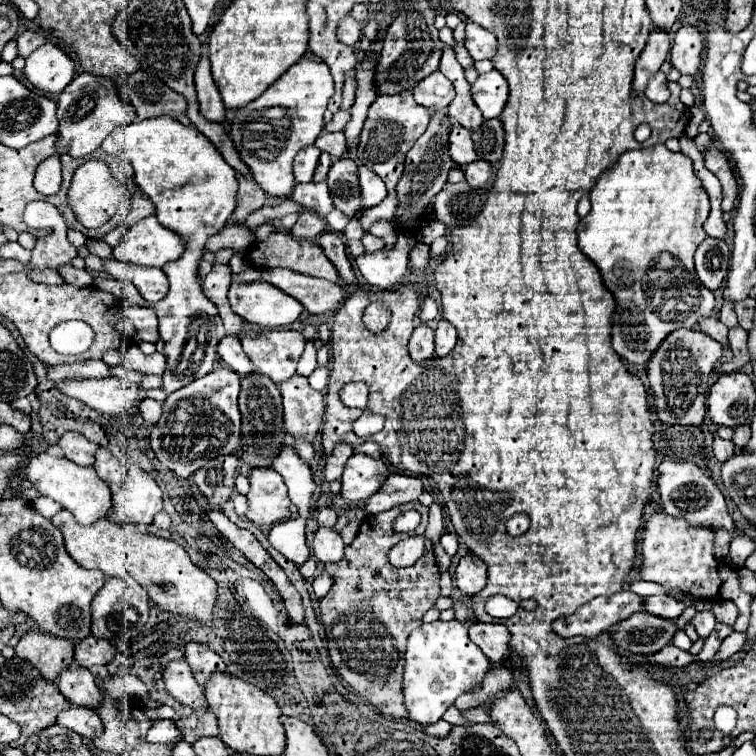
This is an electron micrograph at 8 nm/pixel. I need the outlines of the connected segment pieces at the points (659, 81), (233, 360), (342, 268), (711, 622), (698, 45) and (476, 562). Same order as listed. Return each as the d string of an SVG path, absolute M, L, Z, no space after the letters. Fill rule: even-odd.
M659 71L655 77L651 77L651 81L649 81L649 85L647 85L644 94L647 95L647 99L651 99L653 103L665 103L670 97L667 84L668 80L665 73Z
M225 335L223 341L219 341L219 345L217 345L217 353L227 363L229 369L233 369L233 371L237 371L241 375L247 375L247 373L255 371L253 363L249 361L249 357L245 357L245 353L241 349L239 337Z
M327 231L327 233L323 233L323 239L319 239L319 245L323 247L323 253L329 257L329 261L333 261L333 265L337 267L337 271L341 275L341 281L345 285L357 283L357 279L353 275L353 269L351 269L351 263L349 263L347 253L345 253L343 239L337 233Z
M701 611L701 613L697 613L691 621L693 621L699 637L703 637L703 639L709 637L709 633L711 633L713 627L715 627L715 615L713 615L711 611Z
M681 27L671 45L671 65L679 69L683 75L695 75L701 65L701 51L703 51L703 33L693 27Z
M471 553L461 557L455 571L455 581L463 595L477 595L487 583L485 577L487 577L487 567L481 559L477 559Z

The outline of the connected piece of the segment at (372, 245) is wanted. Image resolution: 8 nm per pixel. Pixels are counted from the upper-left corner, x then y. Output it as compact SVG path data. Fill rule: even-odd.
M365 233L365 237L361 239L361 243L363 243L363 247L365 247L367 253L375 253L377 249L383 249L383 245L385 245L379 237L373 237L371 233Z

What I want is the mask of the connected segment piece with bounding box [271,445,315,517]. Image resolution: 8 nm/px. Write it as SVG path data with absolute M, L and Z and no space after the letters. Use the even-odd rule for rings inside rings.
M281 445L281 451L271 461L271 467L283 475L285 485L289 489L291 503L299 509L303 517L307 517L309 499L311 499L311 493L315 491L309 465L305 465L305 461L297 457L297 451L291 445Z

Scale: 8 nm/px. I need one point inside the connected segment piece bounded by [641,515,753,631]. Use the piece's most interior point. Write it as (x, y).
(675, 554)

